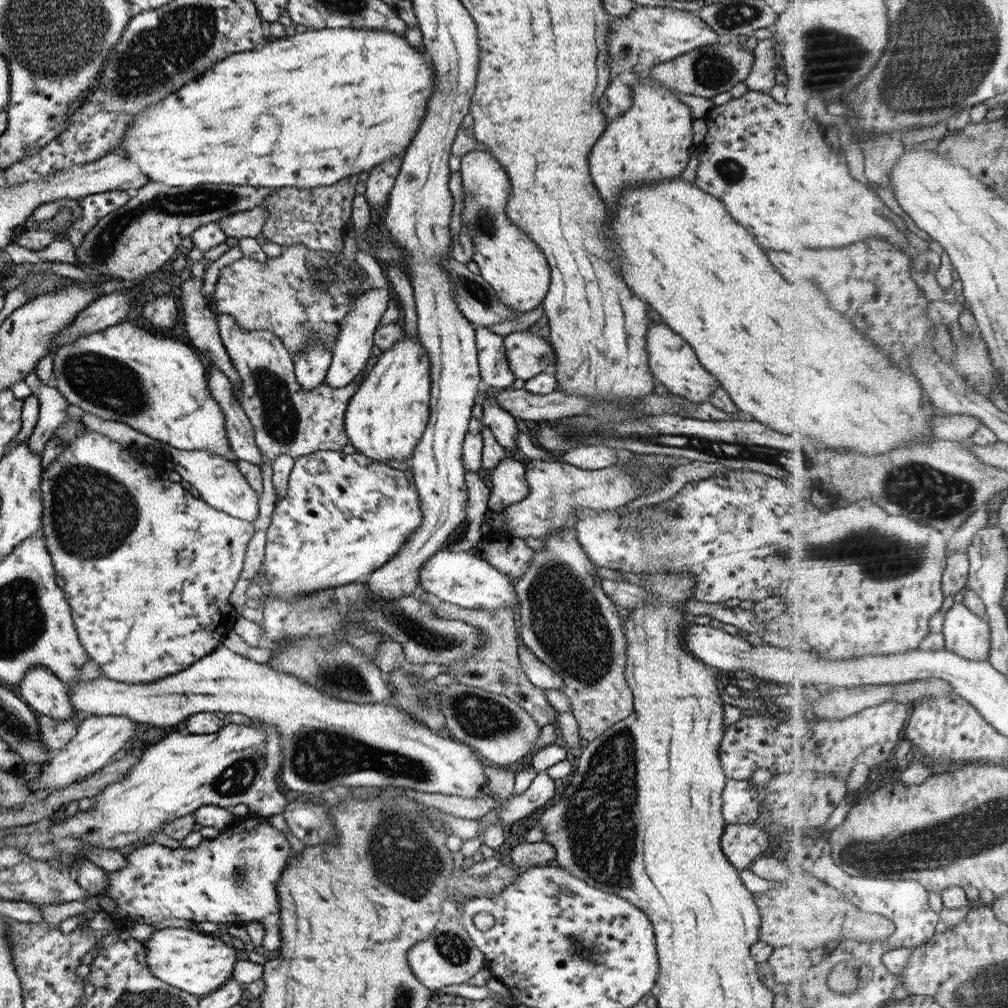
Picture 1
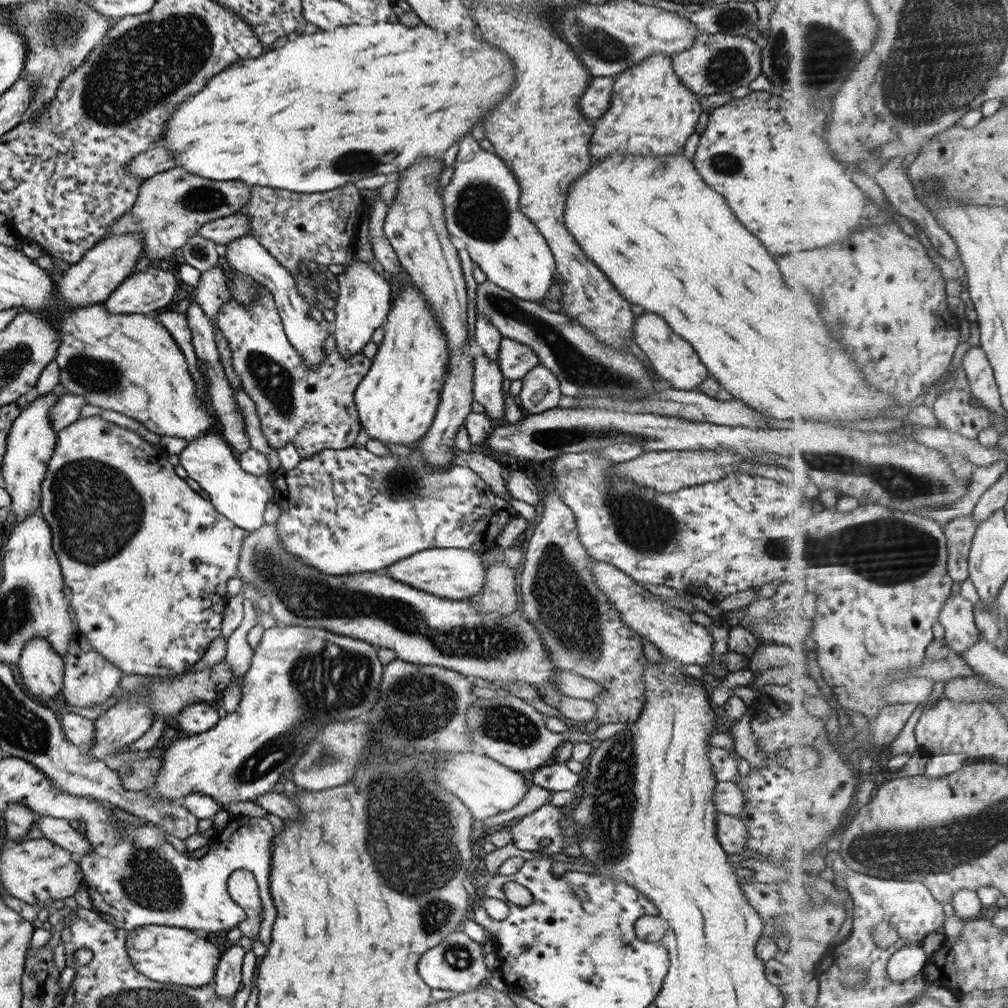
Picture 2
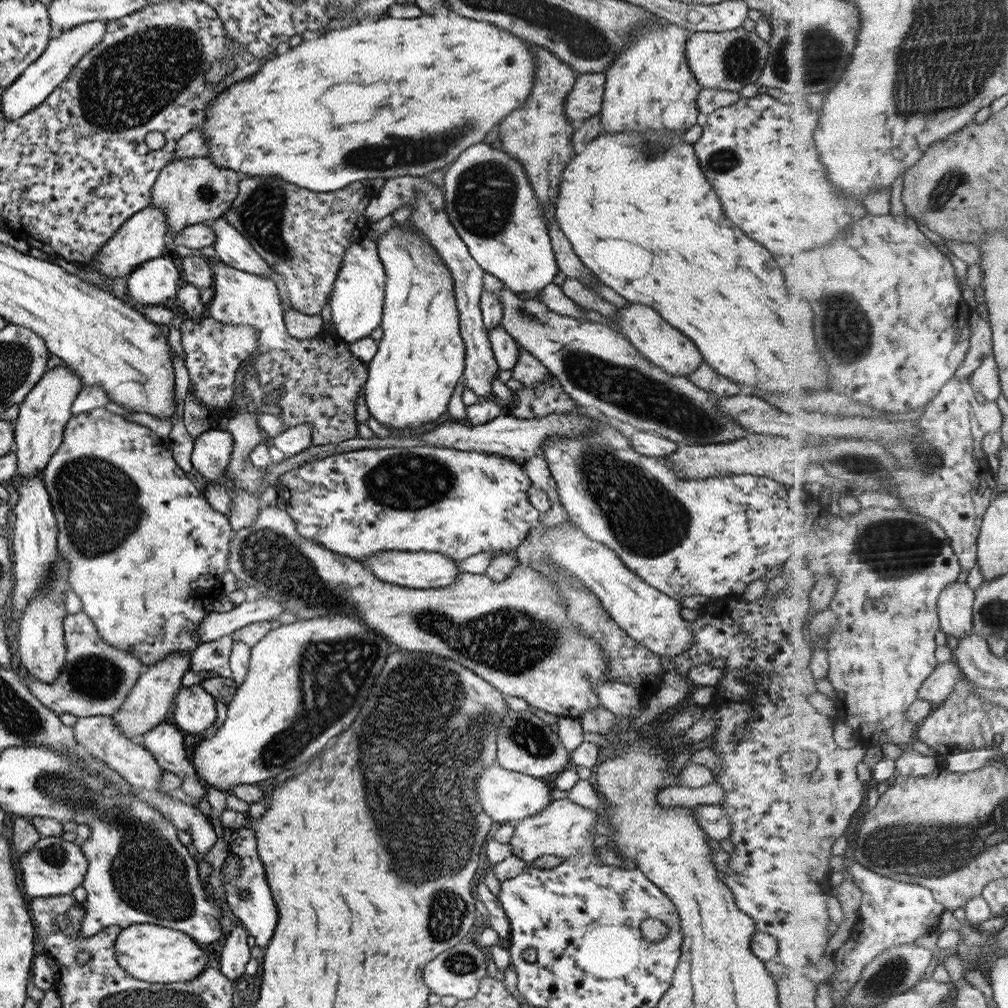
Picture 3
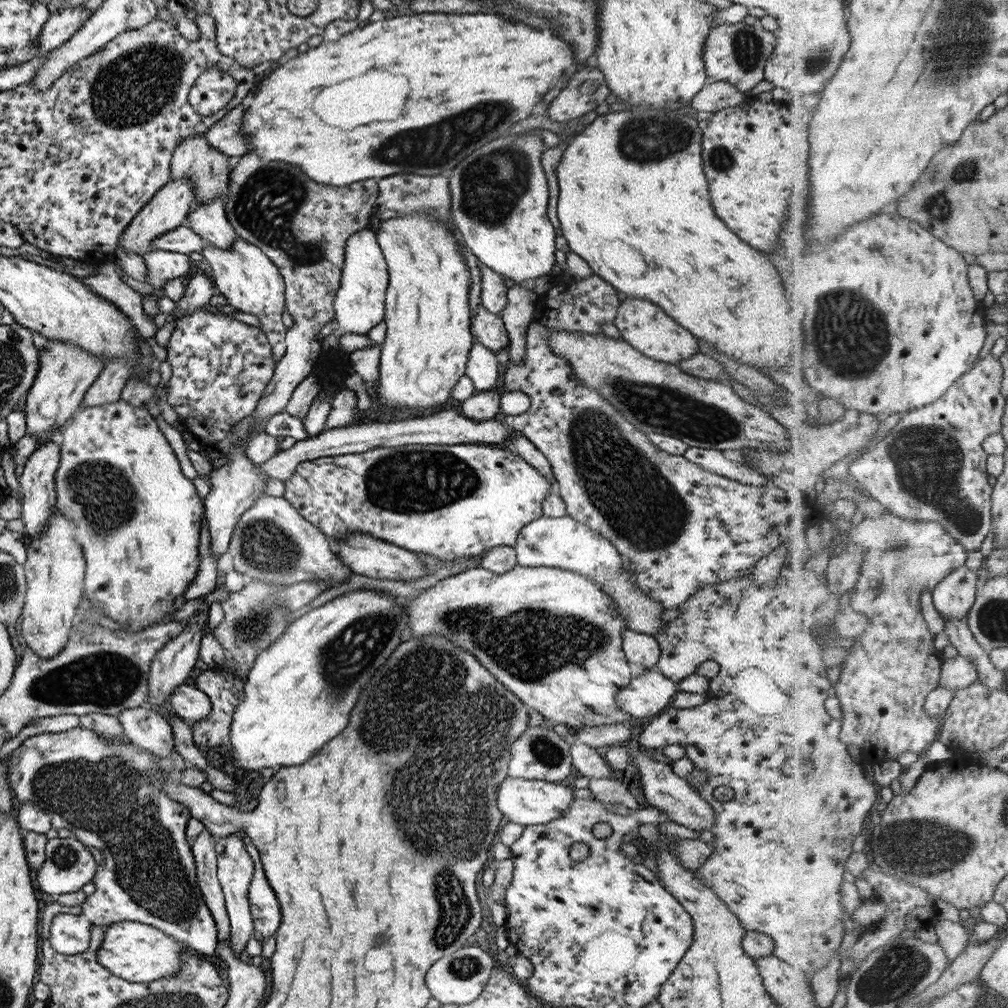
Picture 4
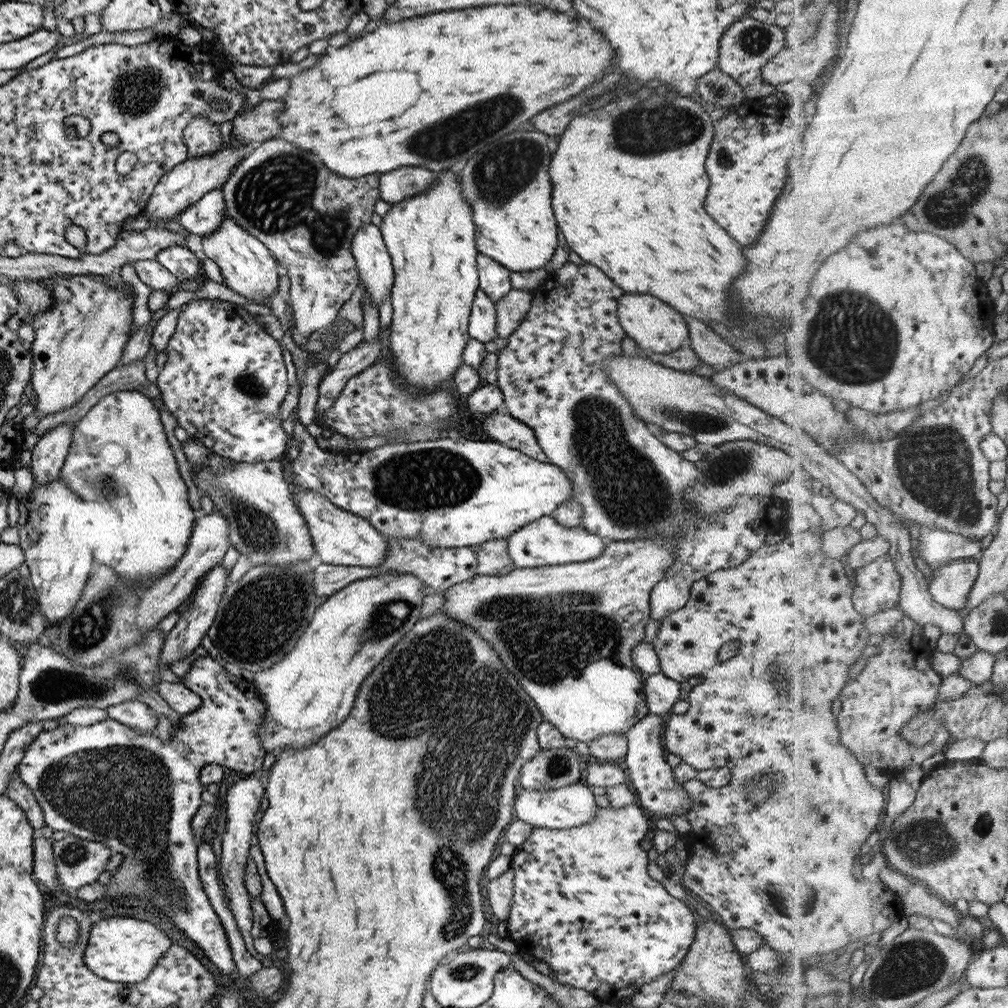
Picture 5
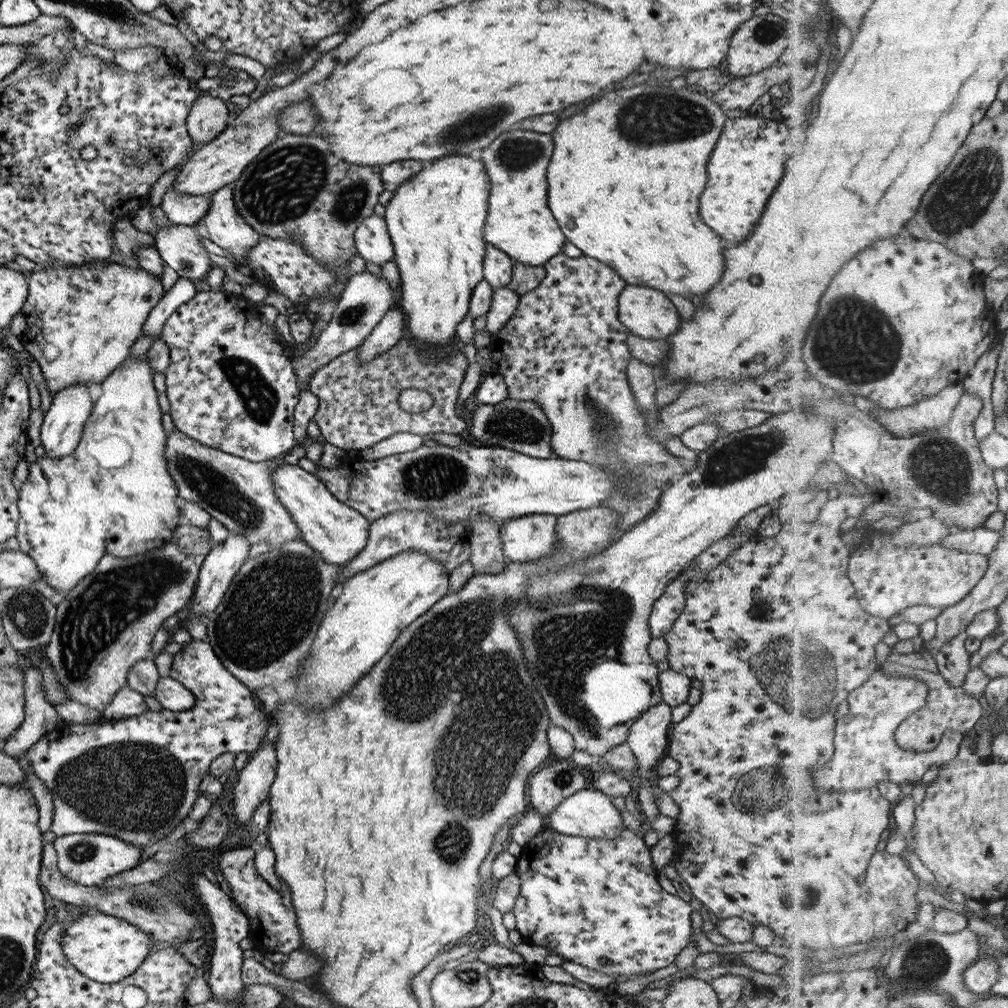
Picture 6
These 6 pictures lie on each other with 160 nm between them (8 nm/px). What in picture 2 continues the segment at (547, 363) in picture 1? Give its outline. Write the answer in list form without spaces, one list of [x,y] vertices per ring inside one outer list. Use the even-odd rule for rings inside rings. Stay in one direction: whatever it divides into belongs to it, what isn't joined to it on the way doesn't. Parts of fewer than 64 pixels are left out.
[[[501,337],[497,351],[497,366],[503,378],[519,380],[533,366],[539,364],[536,354],[528,346]]]

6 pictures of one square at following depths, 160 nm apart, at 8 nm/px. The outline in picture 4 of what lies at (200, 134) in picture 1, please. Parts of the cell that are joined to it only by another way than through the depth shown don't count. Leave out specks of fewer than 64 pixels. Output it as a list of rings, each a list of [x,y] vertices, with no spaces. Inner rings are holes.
[[[413,13],[413,15],[412,15],[412,16],[411,16],[411,15],[410,15],[410,16],[408,16],[408,15],[402,15],[402,16],[396,16],[396,17],[389,17],[389,18],[386,18],[386,19],[385,19],[385,18],[384,18],[384,19],[383,19],[383,20],[379,20],[379,21],[374,21],[374,22],[372,22],[372,21],[371,21],[371,22],[365,22],[365,23],[364,23],[364,24],[361,24],[361,25],[359,25],[359,26],[358,26],[358,27],[357,27],[357,28],[356,28],[356,29],[354,29],[354,30],[353,30],[353,31],[351,31],[351,32],[349,32],[349,33],[345,33],[345,34],[344,34],[344,35],[341,35],[341,36],[340,36],[340,37],[339,37],[339,38],[338,38],[338,40],[337,40],[337,41],[331,41],[331,42],[329,42],[329,41],[327,41],[327,42],[325,42],[325,41],[322,41],[322,42],[321,42],[321,43],[319,43],[319,45],[317,45],[317,46],[315,46],[315,47],[311,47],[311,48],[310,48],[310,47],[309,47],[309,48],[308,48],[308,49],[307,49],[307,50],[306,50],[306,51],[304,51],[304,52],[303,52],[303,53],[299,53],[299,54],[298,54],[298,55],[297,55],[297,56],[296,56],[296,57],[294,57],[294,58],[293,58],[293,59],[290,59],[290,60],[288,60],[288,61],[287,61],[287,62],[286,62],[286,63],[285,63],[285,64],[283,64],[283,65],[279,65],[279,66],[277,66],[277,68],[275,68],[275,69],[274,69],[274,70],[273,70],[273,71],[271,71],[271,73],[269,73],[269,75],[268,75],[268,77],[267,77],[267,78],[265,78],[265,79],[263,79],[263,81],[260,81],[260,80],[258,80],[258,81],[257,81],[257,83],[256,83],[256,84],[255,84],[255,87],[254,87],[254,88],[253,88],[253,89],[250,89],[250,90],[249,90],[249,93],[247,93],[247,95],[245,95],[245,98],[243,98],[243,101],[241,101],[241,103],[240,103],[240,105],[241,105],[241,106],[243,106],[243,107],[245,107],[245,111],[243,111],[243,121],[241,121],[241,129],[239,129],[239,130],[240,130],[240,133],[243,133],[243,134],[244,134],[244,135],[245,135],[245,136],[246,136],[246,141],[247,141],[247,136],[249,136],[249,138],[251,138],[251,148],[247,148],[247,149],[245,149],[245,154],[247,154],[247,152],[257,152],[257,154],[259,154],[259,156],[263,156],[263,158],[265,158],[265,160],[283,160],[283,162],[289,162],[289,164],[295,164],[295,166],[299,166],[299,168],[301,168],[301,170],[303,170],[303,172],[305,172],[305,174],[307,174],[307,176],[309,176],[309,178],[311,178],[311,180],[315,180],[315,182],[319,182],[319,184],[331,184],[331,186],[336,186],[336,187],[340,187],[340,186],[347,186],[347,185],[348,185],[348,184],[351,184],[351,183],[354,183],[354,182],[357,182],[357,181],[360,181],[360,180],[365,180],[365,179],[376,179],[376,180],[378,180],[378,179],[382,179],[382,178],[385,178],[385,177],[388,177],[388,176],[391,176],[391,175],[396,175],[396,174],[401,174],[401,173],[403,173],[403,174],[416,174],[416,175],[421,175],[421,176],[427,176],[427,175],[429,175],[429,176],[437,176],[437,175],[441,175],[441,174],[442,174],[442,173],[443,173],[443,172],[444,172],[444,171],[445,171],[445,170],[451,170],[451,169],[452,169],[452,168],[453,168],[453,167],[455,167],[455,166],[456,166],[456,165],[457,165],[457,164],[459,164],[459,162],[461,162],[461,160],[463,160],[463,158],[465,158],[465,157],[467,157],[467,156],[468,156],[468,155],[469,155],[469,154],[471,154],[471,152],[474,152],[474,151],[475,151],[475,150],[478,150],[478,149],[479,149],[479,148],[481,148],[481,146],[483,146],[483,145],[484,145],[484,144],[487,144],[487,143],[488,143],[488,142],[491,142],[491,141],[492,141],[492,140],[495,140],[495,139],[496,139],[496,138],[499,138],[499,137],[503,137],[503,136],[504,136],[504,135],[505,135],[505,134],[506,134],[506,132],[507,132],[507,131],[508,131],[508,130],[509,130],[509,128],[511,128],[511,126],[513,126],[513,124],[515,124],[515,122],[517,122],[517,120],[523,120],[523,118],[527,118],[527,116],[529,116],[529,112],[531,112],[531,110],[533,110],[533,106],[535,106],[535,104],[537,104],[537,102],[541,102],[541,100],[543,100],[543,96],[545,96],[545,94],[547,94],[547,92],[549,92],[549,90],[553,90],[553,88],[555,88],[555,84],[557,84],[557,82],[559,82],[559,80],[561,80],[561,82],[563,82],[563,80],[569,80],[569,78],[571,78],[571,76],[573,76],[573,72],[575,72],[575,70],[577,70],[577,68],[579,68],[579,65],[578,65],[578,64],[575,64],[575,62],[573,62],[573,52],[571,52],[571,48],[567,48],[567,44],[565,44],[565,42],[563,42],[563,40],[561,40],[561,38],[557,38],[557,36],[553,36],[553,34],[551,34],[551,32],[547,32],[547,30],[545,30],[545,32],[541,32],[541,30],[535,30],[535,28],[531,28],[531,26],[525,26],[525,24],[519,24],[519,22],[509,22],[509,20],[507,20],[507,18],[503,18],[503,16],[495,16],[495,14],[469,14],[469,13],[463,13],[463,14],[460,14],[460,15],[458,15],[458,14],[455,14],[455,13],[451,13],[451,14],[443,14],[443,13],[421,13],[421,14],[419,14],[419,13]]]

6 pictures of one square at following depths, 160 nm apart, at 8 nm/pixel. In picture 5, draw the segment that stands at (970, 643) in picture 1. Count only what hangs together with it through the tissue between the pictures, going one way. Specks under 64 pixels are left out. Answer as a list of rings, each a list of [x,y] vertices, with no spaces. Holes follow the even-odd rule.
[[[955,559],[951,564],[932,571],[929,587],[933,599],[946,608],[959,612],[965,610],[971,590],[979,578],[978,559]]]

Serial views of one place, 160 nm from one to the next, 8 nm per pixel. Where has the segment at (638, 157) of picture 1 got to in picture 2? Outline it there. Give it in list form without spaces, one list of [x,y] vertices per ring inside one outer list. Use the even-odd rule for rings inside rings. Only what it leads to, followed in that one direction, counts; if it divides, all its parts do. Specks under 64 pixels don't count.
[[[655,53],[616,74],[611,89],[609,110],[593,121],[589,156],[591,163],[613,154],[631,156],[675,156],[683,153],[683,144],[694,132],[702,111],[698,96],[691,94],[674,73],[671,59]]]

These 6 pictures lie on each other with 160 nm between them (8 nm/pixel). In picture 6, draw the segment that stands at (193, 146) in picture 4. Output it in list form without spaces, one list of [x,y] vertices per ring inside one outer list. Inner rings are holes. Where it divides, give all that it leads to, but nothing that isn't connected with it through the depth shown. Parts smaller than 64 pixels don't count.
[[[217,93],[201,94],[190,106],[185,130],[194,146],[203,146],[213,140],[229,123],[230,114]]]

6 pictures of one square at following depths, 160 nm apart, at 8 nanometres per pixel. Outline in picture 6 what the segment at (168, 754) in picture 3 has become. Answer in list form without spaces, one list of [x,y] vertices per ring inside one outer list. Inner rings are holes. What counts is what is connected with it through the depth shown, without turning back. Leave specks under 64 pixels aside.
[[[125,685],[113,694],[111,703],[104,708],[101,716],[105,720],[119,721],[133,715],[140,715],[143,712],[147,712],[147,708],[141,694]]]

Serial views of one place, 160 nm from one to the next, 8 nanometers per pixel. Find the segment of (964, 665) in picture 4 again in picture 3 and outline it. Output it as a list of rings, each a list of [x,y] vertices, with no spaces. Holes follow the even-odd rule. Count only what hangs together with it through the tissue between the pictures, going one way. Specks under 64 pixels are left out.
[[[953,660],[941,663],[920,688],[919,700],[936,705],[945,703],[961,679],[961,669]]]

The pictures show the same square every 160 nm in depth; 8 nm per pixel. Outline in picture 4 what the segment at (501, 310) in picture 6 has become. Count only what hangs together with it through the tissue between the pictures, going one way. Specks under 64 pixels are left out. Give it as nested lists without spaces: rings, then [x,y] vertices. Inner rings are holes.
[[[514,284],[506,289],[506,303],[499,317],[508,336],[508,361],[515,366],[523,358],[526,328],[532,319],[538,297],[530,285]]]

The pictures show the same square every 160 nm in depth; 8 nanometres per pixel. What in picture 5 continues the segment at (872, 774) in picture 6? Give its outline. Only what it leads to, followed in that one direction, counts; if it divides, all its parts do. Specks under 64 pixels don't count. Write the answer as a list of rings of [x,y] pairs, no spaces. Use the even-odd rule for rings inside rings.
[[[905,616],[891,633],[883,636],[883,640],[877,644],[879,653],[868,658],[864,669],[856,677],[849,680],[846,687],[842,689],[843,712],[839,714],[838,725],[840,728],[840,743],[847,747],[867,768],[874,766],[884,772],[897,768],[903,770],[911,764],[923,764],[937,752],[944,753],[954,741],[952,732],[949,732],[942,726],[935,735],[935,738],[925,746],[913,746],[908,740],[905,740],[900,734],[900,730],[905,724],[913,720],[921,712],[929,712],[935,708],[938,702],[940,688],[942,687],[943,676],[939,674],[932,666],[930,658],[936,651],[931,647],[931,643],[925,637],[925,630],[921,624],[915,622],[909,616]]]

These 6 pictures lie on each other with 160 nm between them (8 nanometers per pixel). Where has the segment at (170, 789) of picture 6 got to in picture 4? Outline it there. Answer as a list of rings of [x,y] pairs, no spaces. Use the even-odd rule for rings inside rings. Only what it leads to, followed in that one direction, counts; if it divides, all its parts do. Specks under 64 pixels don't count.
[[[215,667],[198,671],[192,685],[204,692],[211,703],[211,712],[207,718],[195,721],[192,726],[192,741],[202,754],[209,748],[221,748],[229,742],[230,724],[232,721],[233,711],[243,699],[243,685],[227,668]],[[79,725],[70,728],[65,732],[58,733],[43,733],[33,735],[26,738],[15,748],[11,754],[9,754],[6,779],[10,786],[10,792],[12,796],[15,796],[19,803],[32,802],[35,806],[38,806],[49,818],[50,825],[55,830],[59,828],[66,828],[69,830],[77,841],[80,841],[83,845],[90,845],[96,849],[101,850],[105,857],[105,865],[97,866],[93,878],[90,880],[95,886],[92,894],[87,895],[85,900],[80,904],[81,910],[79,915],[74,916],[71,919],[65,919],[57,916],[51,921],[48,928],[48,943],[53,951],[59,954],[79,954],[87,948],[87,944],[90,939],[90,926],[103,926],[121,922],[131,921],[139,922],[141,924],[148,924],[157,930],[172,936],[177,942],[182,943],[188,950],[195,950],[205,956],[211,956],[217,954],[216,939],[216,926],[209,909],[203,902],[197,881],[196,872],[194,871],[194,858],[192,857],[191,846],[185,840],[185,829],[187,821],[190,817],[189,809],[181,802],[174,801],[167,796],[165,791],[160,789],[158,783],[158,776],[162,776],[164,772],[171,773],[171,760],[161,760],[154,756],[149,756],[145,752],[139,752],[135,750],[135,745],[132,745],[129,741],[123,738],[123,741],[108,741],[101,735],[96,735],[95,731],[81,728]]]

